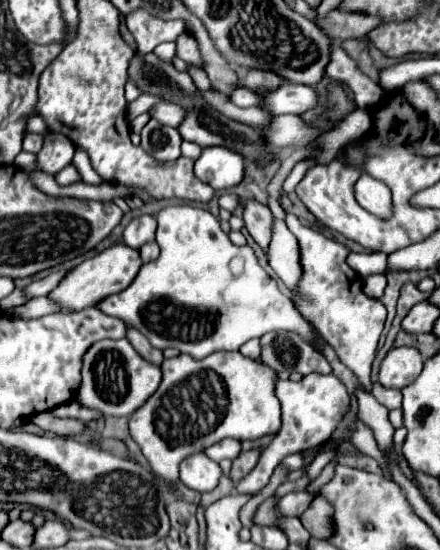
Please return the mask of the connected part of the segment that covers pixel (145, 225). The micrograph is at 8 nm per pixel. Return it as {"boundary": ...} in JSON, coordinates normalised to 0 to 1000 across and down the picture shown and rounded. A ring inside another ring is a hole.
{"boundary":[[[323,389],[314,396],[305,396],[286,418],[282,418],[282,444],[300,447],[300,451],[318,451],[336,440],[350,440],[355,433],[355,415],[359,415],[359,404],[350,393],[341,389]]]}

